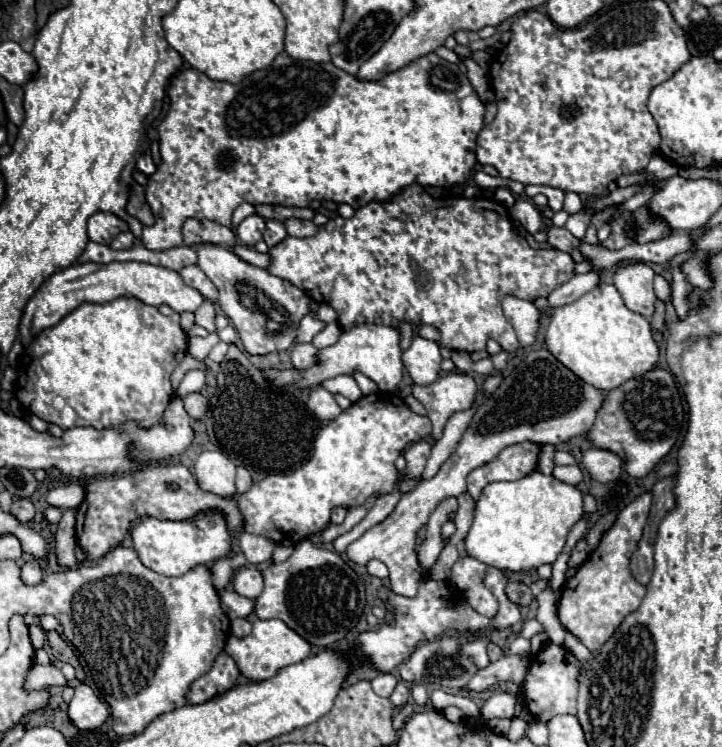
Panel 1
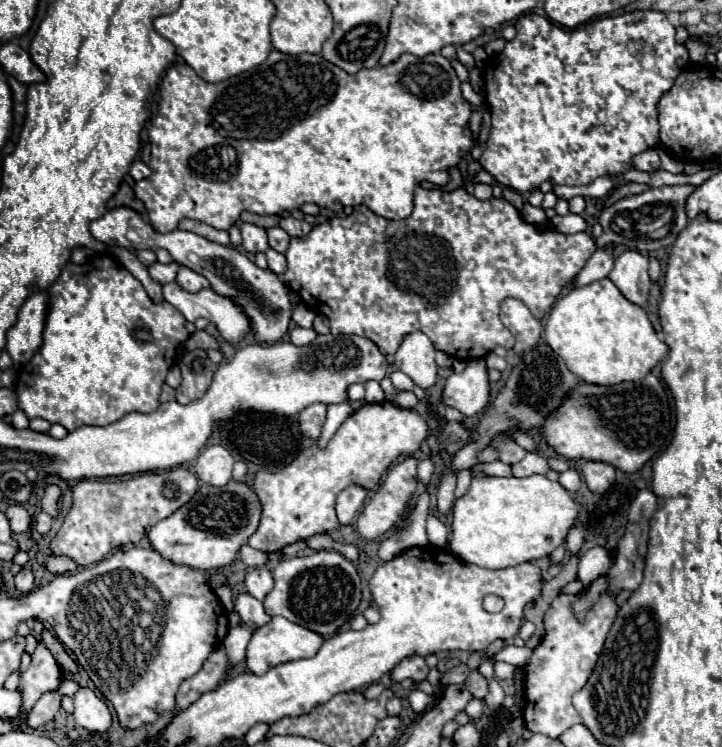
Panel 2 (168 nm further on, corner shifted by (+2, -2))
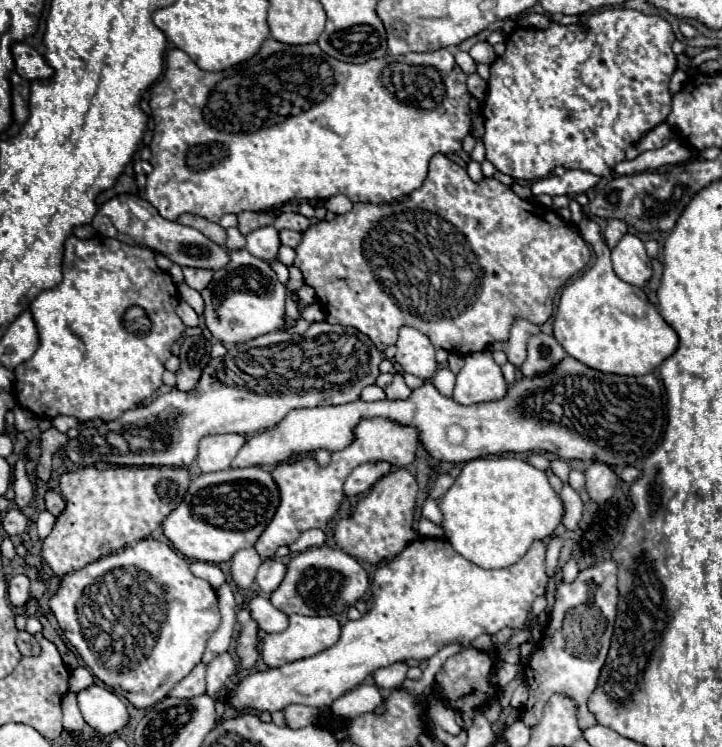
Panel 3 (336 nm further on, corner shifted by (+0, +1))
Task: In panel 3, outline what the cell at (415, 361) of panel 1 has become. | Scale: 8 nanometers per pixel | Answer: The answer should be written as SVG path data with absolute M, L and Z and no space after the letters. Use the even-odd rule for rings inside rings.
M401 327L397 341L395 361L407 371L423 381L429 381L437 371L435 347L429 337L415 327Z

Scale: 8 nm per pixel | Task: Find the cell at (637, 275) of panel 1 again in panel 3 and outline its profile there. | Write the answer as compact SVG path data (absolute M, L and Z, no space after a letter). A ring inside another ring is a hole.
M629 233L623 235L619 245L611 251L615 275L635 287L643 287L651 279L651 265L647 259L643 241Z

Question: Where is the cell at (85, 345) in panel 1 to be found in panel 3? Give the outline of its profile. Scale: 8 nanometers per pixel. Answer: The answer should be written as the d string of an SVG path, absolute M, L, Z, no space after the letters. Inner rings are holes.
M71 235L67 239L67 243L65 243L63 281L59 285L55 285L53 289L47 289L43 293L39 293L39 297L31 303L31 313L33 313L33 319L37 323L37 331L39 331L41 343L39 343L39 349L35 351L35 355L29 361L21 363L15 369L15 397L17 397L17 401L21 405L25 401L25 407L35 409L31 413L35 413L37 417L43 417L43 419L53 419L57 415L71 415L71 417L77 417L79 421L95 421L95 419L101 419L103 423L109 423L109 421L115 421L121 413L125 413L129 409L137 409L145 399L149 399L163 385L163 379L161 377L163 377L163 371L165 371L165 361L171 355L171 345L185 331L183 321L175 313L177 303L179 303L177 287L171 281L169 273L165 273L165 271L161 271L157 267L155 253L151 249L139 247L139 245L133 245L131 247L127 243L121 243L121 241L109 239L109 237L95 237L91 241L81 241L75 235Z

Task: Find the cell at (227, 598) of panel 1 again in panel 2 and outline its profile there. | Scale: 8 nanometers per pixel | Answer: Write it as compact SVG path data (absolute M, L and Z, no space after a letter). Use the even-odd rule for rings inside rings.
M239 594L235 598L235 610L239 612L241 620L245 626L249 626L251 630L265 626L267 622L271 622L271 616L265 612L263 602L253 598L251 594Z

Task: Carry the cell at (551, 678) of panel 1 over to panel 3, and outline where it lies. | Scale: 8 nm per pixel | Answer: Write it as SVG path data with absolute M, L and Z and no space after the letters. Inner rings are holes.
M601 563L591 569L579 571L573 583L559 583L555 593L555 605L543 639L539 641L529 667L525 669L525 683L529 687L529 699L523 705L521 721L527 727L535 727L551 695L567 695L577 703L579 729L595 725L591 711L587 709L587 697L597 685L599 671L605 663L609 641L613 635L613 623L617 613L617 565Z

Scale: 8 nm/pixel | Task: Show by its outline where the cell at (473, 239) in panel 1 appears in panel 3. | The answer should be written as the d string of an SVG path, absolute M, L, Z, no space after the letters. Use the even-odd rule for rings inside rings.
M433 155L431 157L427 179L423 181L423 185L417 191L411 193L409 201L395 203L395 205L355 203L349 213L337 215L333 221L319 221L319 223L311 225L307 231L303 231L301 243L297 245L295 253L297 253L297 257L295 257L293 265L303 273L305 283L315 289L317 301L323 307L329 323L359 329L363 335L367 335L375 343L375 347L379 351L385 351L389 345L395 345L399 327L411 325L411 327L419 329L421 333L425 333L437 349L445 349L449 353L459 353L459 355L467 355L467 353L473 353L473 351L483 351L489 345L493 345L495 341L501 341L501 343L507 341L509 339L509 327L511 327L513 319L519 317L519 315L531 319L537 325L543 325L553 313L553 301L555 301L557 291L567 283L567 279L577 275L591 259L589 245L585 243L585 239L581 237L577 227L573 227L571 223L565 223L561 217L557 217L557 213L553 209L543 207L543 213L541 213L541 205L519 199L509 187L505 187L497 179L485 177L481 183L473 183L469 179L467 171L461 169L457 163L449 161L445 155ZM421 205L423 205L423 227L421 227ZM365 239L367 239L367 255L369 255L367 259L365 259L365 253L363 253ZM437 279L439 279L439 309L437 309ZM401 301L411 301L411 311L405 309L401 305Z

